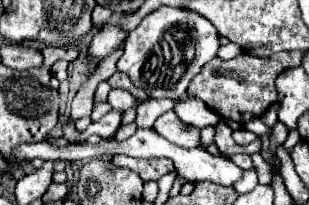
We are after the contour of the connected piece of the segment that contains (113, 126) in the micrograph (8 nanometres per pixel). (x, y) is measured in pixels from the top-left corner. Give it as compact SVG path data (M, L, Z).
M112 109L98 122L92 122L77 138L76 142L85 142L93 134L98 134L103 139L113 136L121 123L122 116L123 112Z

